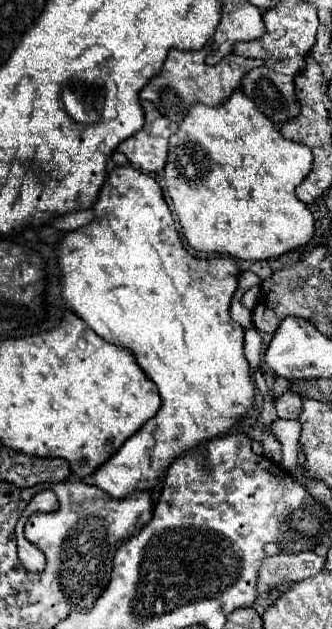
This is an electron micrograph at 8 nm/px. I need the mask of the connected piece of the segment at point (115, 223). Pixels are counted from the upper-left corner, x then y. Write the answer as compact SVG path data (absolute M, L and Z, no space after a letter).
M123 165L123 167L115 167L107 181L103 183L99 195L97 195L97 201L93 203L93 213L95 213L95 219L85 225L85 227L79 227L75 231L65 231L61 235L61 239L57 241L55 245L55 259L57 259L57 267L59 267L59 289L61 289L61 295L65 299L65 303L97 333L101 335L103 339L111 341L111 343L117 343L117 345L123 345L127 349L131 349L137 357L137 363L143 367L143 371L147 373L147 377L157 385L159 389L159 395L161 395L161 409L157 411L155 417L151 417L135 435L131 435L123 447L111 457L107 459L107 463L103 463L93 475L93 485L107 491L111 497L115 499L121 499L125 495L129 495L131 491L135 489L155 489L157 483L159 483L159 477L161 477L161 471L165 471L169 467L171 461L175 461L179 455L183 455L187 449L191 447L197 447L221 433L227 433L235 423L237 419L251 409L253 405L253 393L255 393L255 387L251 383L251 373L249 373L249 361L245 359L245 353L243 353L243 327L239 323L235 323L229 315L229 307L231 307L231 301L235 297L235 291L239 287L239 267L235 263L235 259L231 257L213 257L213 259L197 259L193 257L181 243L181 237L177 233L177 227L175 227L175 221L173 221L173 215L171 215L171 209L167 207L165 199L163 199L163 191L159 187L159 183L141 173L139 169L135 169L133 165Z

